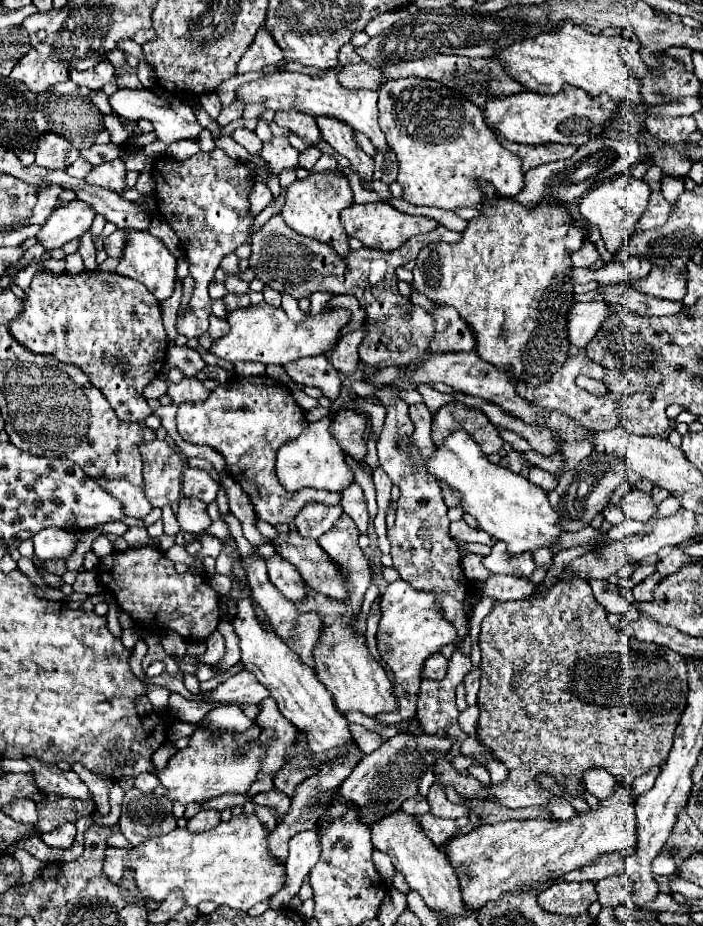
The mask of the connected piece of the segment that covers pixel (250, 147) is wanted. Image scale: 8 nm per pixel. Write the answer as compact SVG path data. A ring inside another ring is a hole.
M244 127L232 131L230 137L232 137L238 145L242 145L248 153L258 153L258 149L262 149L262 141L256 137L256 133L254 133L254 131L248 131L248 129L244 129Z

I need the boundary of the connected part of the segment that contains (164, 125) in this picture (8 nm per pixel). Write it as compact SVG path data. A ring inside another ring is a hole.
M118 87L116 93L112 93L110 97L110 105L112 109L124 117L124 119L130 119L130 121L138 121L138 119L148 119L152 125L154 125L154 131L156 131L156 141L146 145L144 147L144 153L152 159L164 155L166 151L166 145L170 145L172 141L180 141L180 139L190 139L190 137L196 137L202 127L196 119L194 109L188 107L186 101L176 101L176 103L166 103L164 99L160 99L158 95L154 95L152 91L148 89L140 89L140 91L132 91L132 89L122 89Z

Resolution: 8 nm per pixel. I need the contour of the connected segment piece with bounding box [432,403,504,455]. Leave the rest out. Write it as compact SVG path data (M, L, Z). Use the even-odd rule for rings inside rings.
M464 403L444 405L432 419L434 445L442 445L442 441L454 431L466 431L470 437L474 437L484 455L500 451L500 447L504 445L496 427L488 421L488 417L478 409L466 407Z

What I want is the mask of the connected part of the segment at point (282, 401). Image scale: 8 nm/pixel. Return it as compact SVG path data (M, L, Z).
M232 377L230 383L218 385L206 401L182 403L178 407L176 423L178 435L184 441L196 445L210 445L220 455L224 455L230 475L248 493L258 519L264 519L272 525L290 523L298 515L298 511L310 501L320 501L328 505L338 503L338 493L312 489L304 489L300 493L286 493L286 489L282 489L274 473L276 453L284 443L294 441L308 427L308 421L288 387L274 377Z

